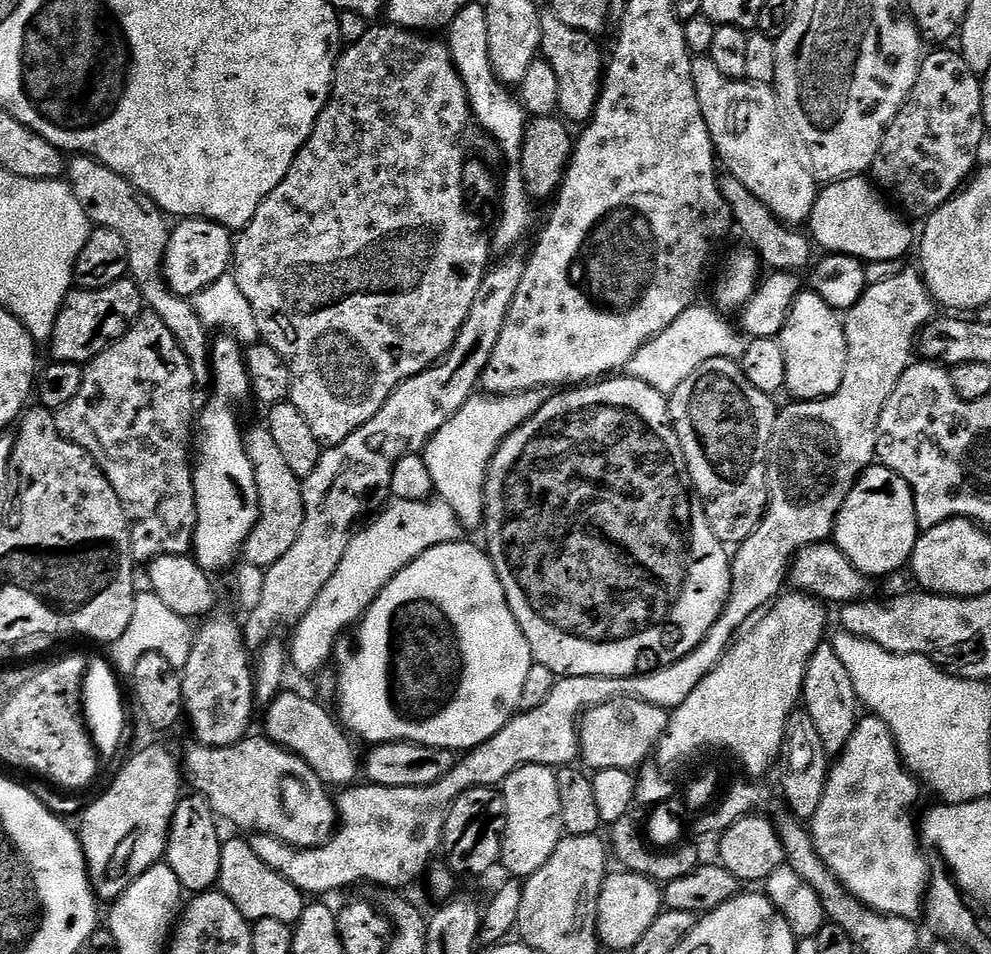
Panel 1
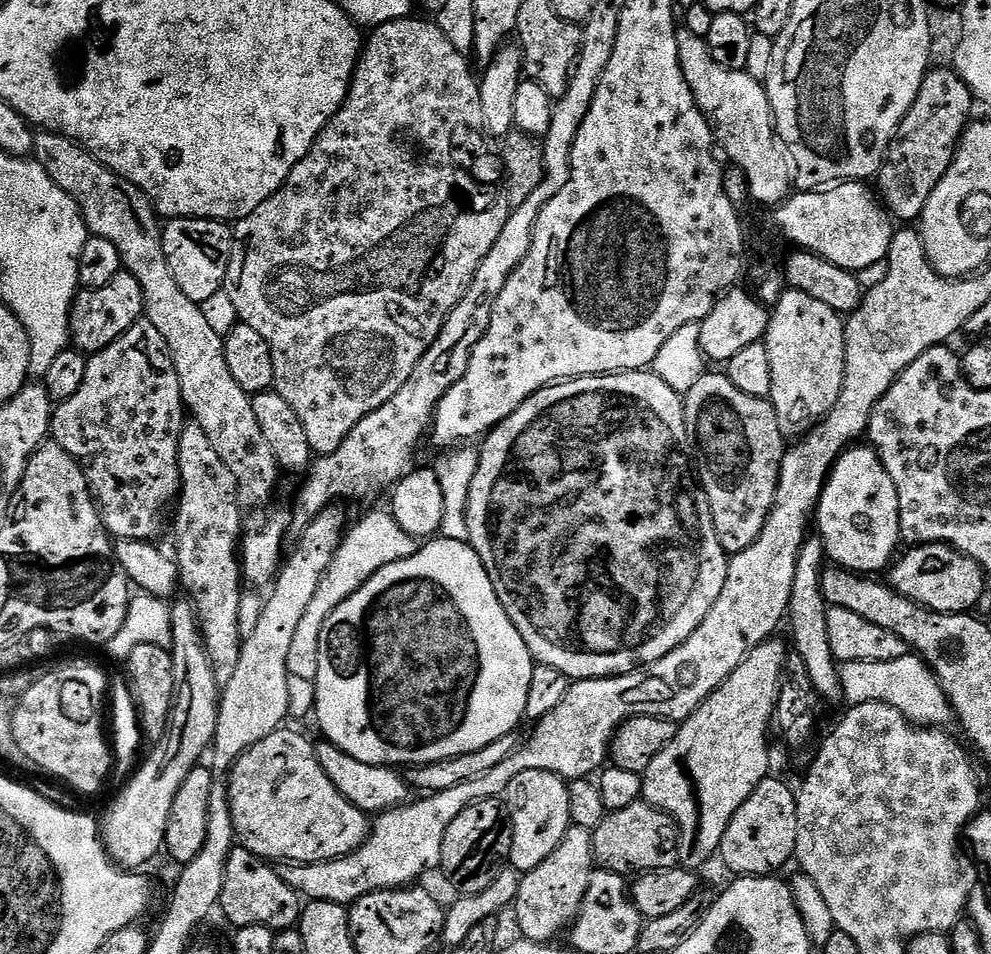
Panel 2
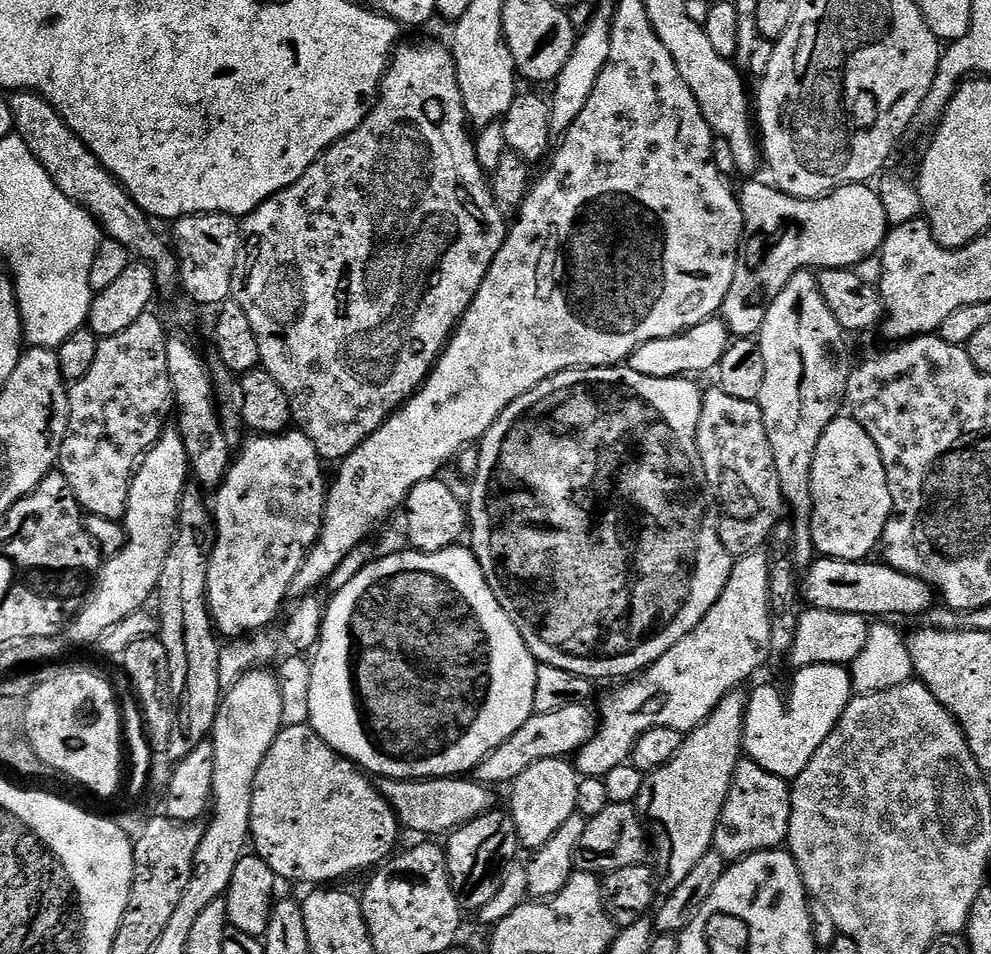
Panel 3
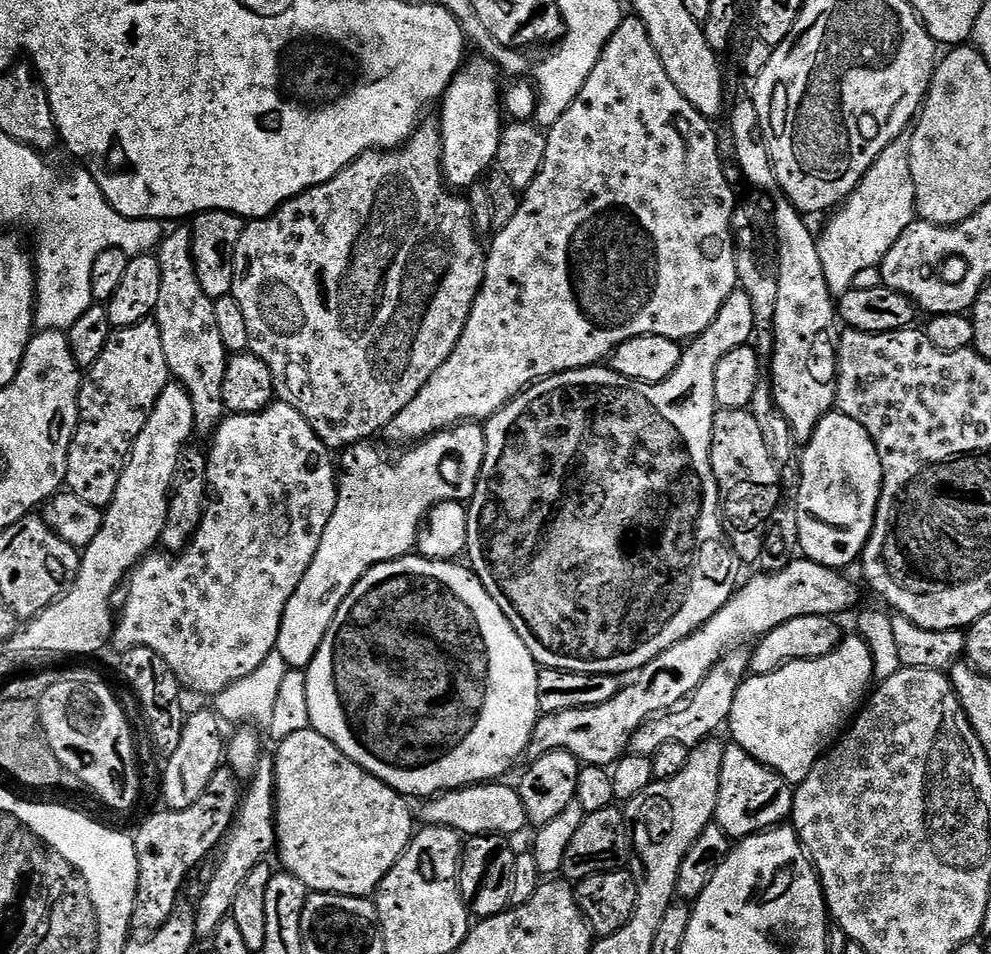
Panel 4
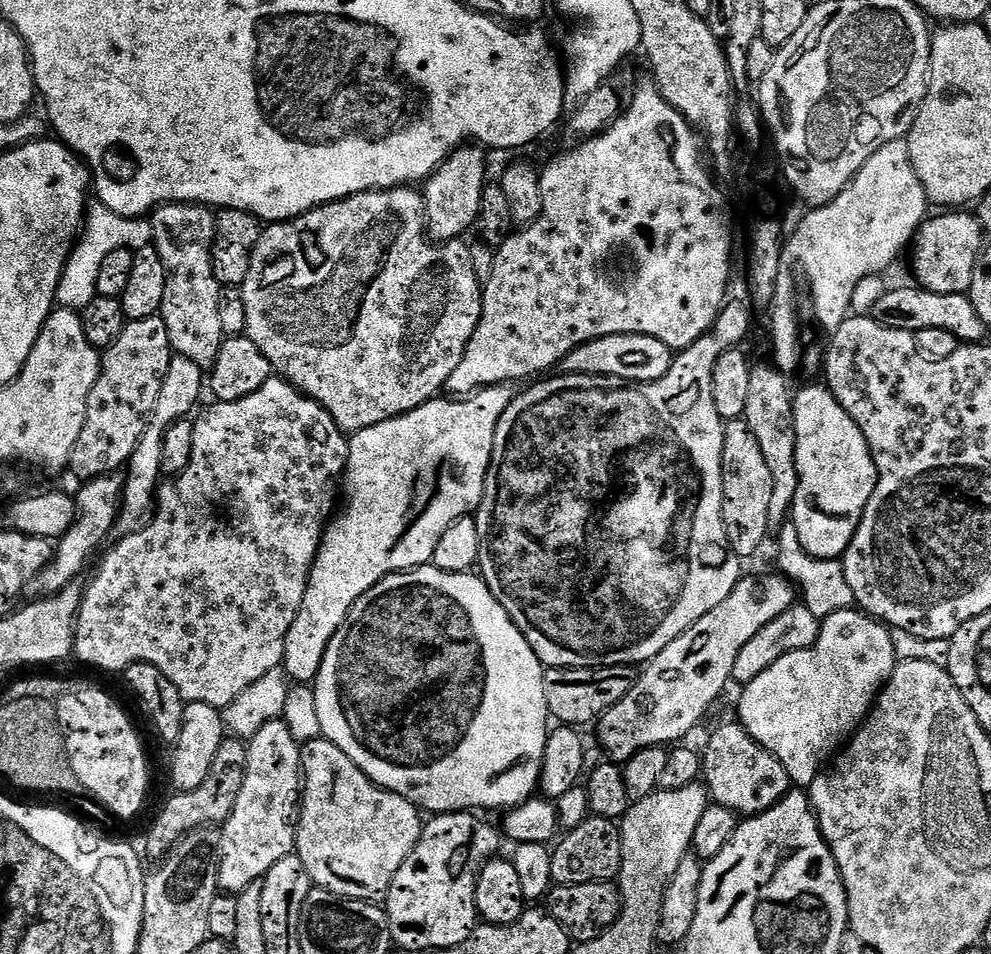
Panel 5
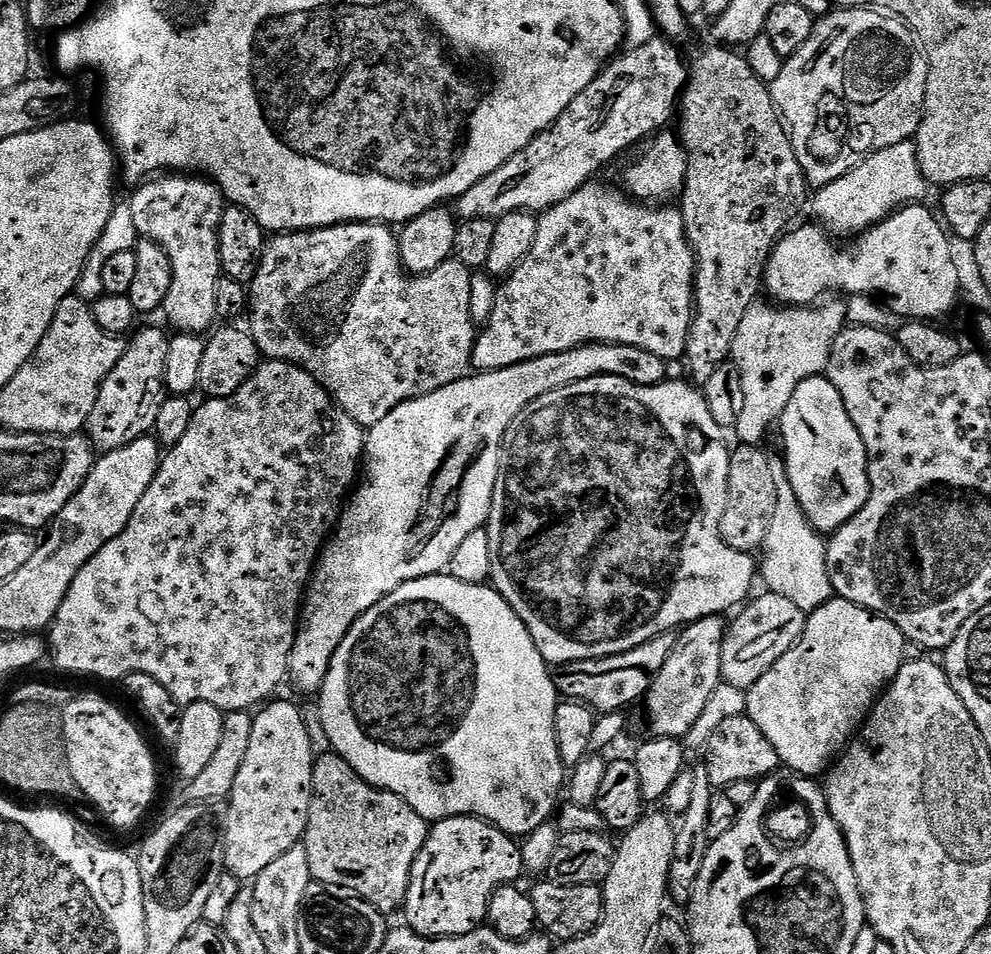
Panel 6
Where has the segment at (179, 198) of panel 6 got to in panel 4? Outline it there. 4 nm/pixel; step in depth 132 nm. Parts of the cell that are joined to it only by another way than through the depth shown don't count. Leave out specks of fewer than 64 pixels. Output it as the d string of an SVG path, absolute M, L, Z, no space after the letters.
M176 226L161 240L158 259L162 270L162 290L158 293L158 306L154 319L162 330L162 351L166 354L166 366L171 379L181 384L190 394L194 406L195 435L211 437L226 413L222 402L222 378L226 378L229 352L222 346L218 325L214 318L212 299L198 282L198 270L194 270L192 257L192 229Z

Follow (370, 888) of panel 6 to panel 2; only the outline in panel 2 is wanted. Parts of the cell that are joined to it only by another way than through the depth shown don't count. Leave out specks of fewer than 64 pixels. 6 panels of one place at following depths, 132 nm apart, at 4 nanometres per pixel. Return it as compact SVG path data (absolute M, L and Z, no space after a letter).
M288 726L271 732L262 742L250 746L236 759L230 769L228 803L232 805L232 817L236 827L239 847L250 850L266 861L284 860L288 864L323 864L325 860L337 860L349 856L364 845L370 831L369 817L358 810L326 778L326 770L320 764L317 745L311 744L300 732L291 732Z

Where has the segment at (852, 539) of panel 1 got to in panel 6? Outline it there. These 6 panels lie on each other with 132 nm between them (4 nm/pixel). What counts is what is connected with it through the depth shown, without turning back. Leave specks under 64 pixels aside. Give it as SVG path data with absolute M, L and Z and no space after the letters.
M821 374L802 382L794 398L780 415L778 432L784 439L782 459L788 467L788 481L811 522L821 534L836 532L868 501L868 455L866 446L846 414L842 394Z

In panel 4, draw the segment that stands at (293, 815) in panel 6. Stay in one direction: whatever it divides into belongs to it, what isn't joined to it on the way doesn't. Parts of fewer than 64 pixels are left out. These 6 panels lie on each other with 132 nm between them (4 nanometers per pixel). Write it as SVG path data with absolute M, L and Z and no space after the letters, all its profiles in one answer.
M262 758L256 767L256 773L247 781L242 792L240 808L236 818L225 836L219 849L220 861L212 874L200 901L194 904L196 914L196 935L200 938L211 938L218 930L218 925L230 915L234 906L234 897L242 887L242 881L254 870L254 866L265 863L268 855L273 855L276 847L276 761Z

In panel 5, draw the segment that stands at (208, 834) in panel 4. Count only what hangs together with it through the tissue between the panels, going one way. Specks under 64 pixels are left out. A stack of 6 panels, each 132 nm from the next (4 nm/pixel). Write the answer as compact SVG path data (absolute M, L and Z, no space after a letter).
M225 738L222 746L218 746L218 755L215 756L210 766L210 774L206 774L202 786L189 792L176 792L165 802L164 809L157 814L156 821L148 832L148 841L144 844L145 849L143 848L146 856L148 851L152 862L159 862L190 830L223 825L234 810L234 802L238 802L238 793L242 790L247 761L247 743L239 738Z

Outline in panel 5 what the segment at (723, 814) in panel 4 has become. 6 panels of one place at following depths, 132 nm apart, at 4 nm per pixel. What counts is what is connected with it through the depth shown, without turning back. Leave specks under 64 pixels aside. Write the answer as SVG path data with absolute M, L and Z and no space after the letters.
M739 722L718 725L713 730L708 745L702 748L702 783L708 790L711 803L726 806L740 818L757 816L759 812L773 808L790 791L790 781L786 770L782 770L782 762L778 762L774 754L770 754L758 741L750 738L750 734Z

